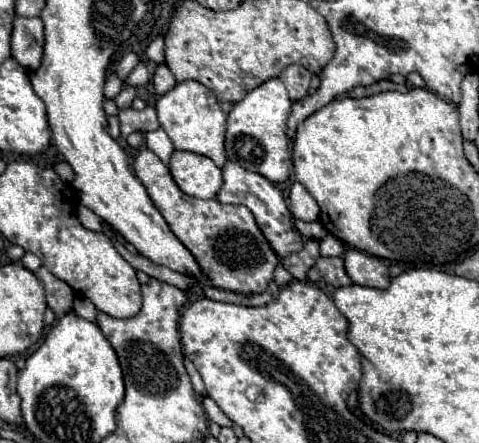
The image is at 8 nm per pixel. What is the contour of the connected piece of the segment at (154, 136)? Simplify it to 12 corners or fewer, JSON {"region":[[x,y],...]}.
{"region":[[159,126],[147,132],[147,148],[169,164],[173,142]]}

